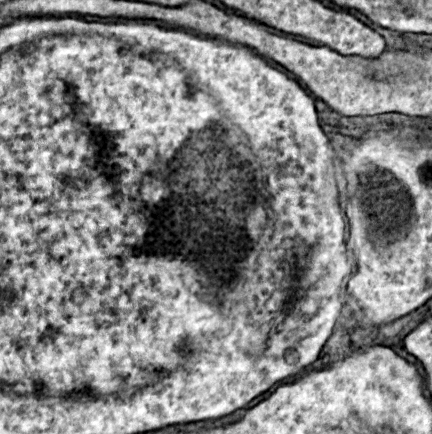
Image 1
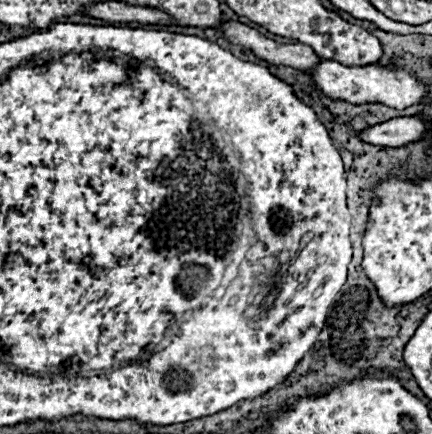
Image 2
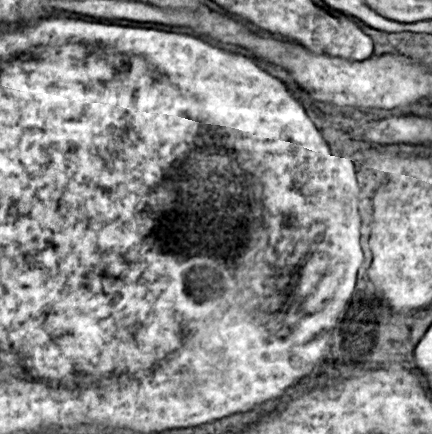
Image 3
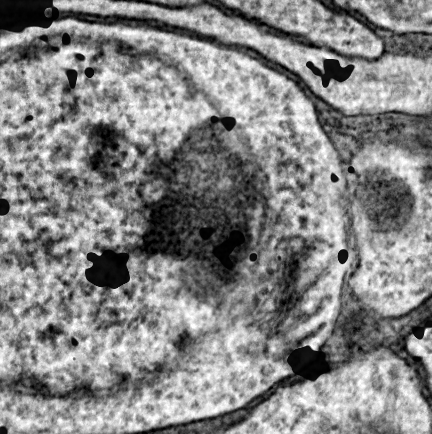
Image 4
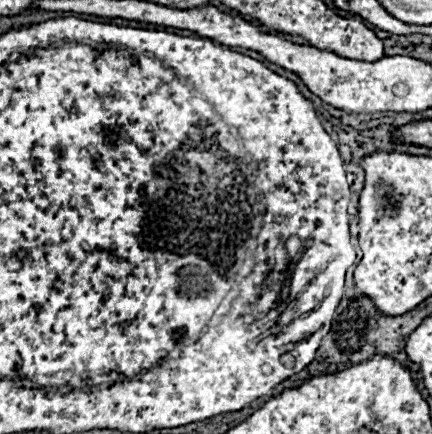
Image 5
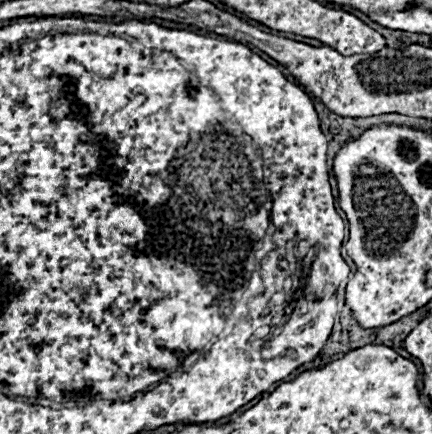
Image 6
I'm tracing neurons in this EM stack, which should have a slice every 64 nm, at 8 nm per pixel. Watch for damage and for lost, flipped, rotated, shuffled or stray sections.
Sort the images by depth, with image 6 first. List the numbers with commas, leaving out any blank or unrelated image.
6, 1, 4, 5, 3, 2

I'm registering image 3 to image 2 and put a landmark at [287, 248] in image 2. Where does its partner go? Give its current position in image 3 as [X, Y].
[297, 250]

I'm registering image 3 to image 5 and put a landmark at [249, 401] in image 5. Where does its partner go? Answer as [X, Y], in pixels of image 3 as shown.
[259, 403]

